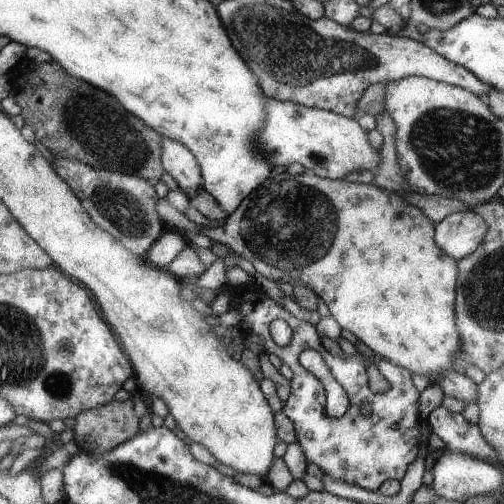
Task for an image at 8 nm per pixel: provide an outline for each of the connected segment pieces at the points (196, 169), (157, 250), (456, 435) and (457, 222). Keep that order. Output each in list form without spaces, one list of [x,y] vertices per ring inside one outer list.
[[[162,137],[162,166],[190,200],[202,187],[201,166],[193,152],[178,140]]]
[[[168,228],[166,234],[162,234],[162,237],[154,242],[149,253],[144,256],[144,260],[164,270],[184,248],[187,248],[188,244],[188,238],[183,231]]]
[[[442,406],[432,410],[427,422],[432,433],[438,435],[446,444],[446,450],[470,454],[474,458],[497,460],[497,451],[486,441],[480,433],[480,428],[466,422],[462,413],[454,413]]]
[[[453,210],[444,220],[436,222],[434,238],[448,256],[458,260],[473,254],[485,241],[488,230],[481,215]]]

